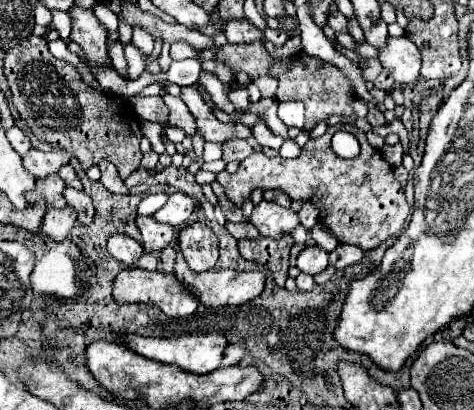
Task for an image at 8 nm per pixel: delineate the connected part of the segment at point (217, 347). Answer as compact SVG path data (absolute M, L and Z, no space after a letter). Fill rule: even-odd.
M188 334L180 338L146 338L146 336L120 336L120 344L134 350L136 354L162 362L162 364L176 364L184 372L190 374L208 374L220 366L222 352L226 348L226 338L220 334Z

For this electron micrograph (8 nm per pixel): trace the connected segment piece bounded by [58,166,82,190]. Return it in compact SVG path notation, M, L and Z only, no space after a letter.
M62 166L60 172L58 172L58 176L60 176L68 186L74 186L74 188L80 188L80 190L82 190L82 182L80 182L80 178L76 176L76 172L72 170L72 166Z

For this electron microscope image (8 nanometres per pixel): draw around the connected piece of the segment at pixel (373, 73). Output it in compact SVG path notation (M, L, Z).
M366 60L366 62L362 64L362 68L364 68L364 78L366 78L366 80L374 80L374 78L380 74L382 64L380 64L378 60Z

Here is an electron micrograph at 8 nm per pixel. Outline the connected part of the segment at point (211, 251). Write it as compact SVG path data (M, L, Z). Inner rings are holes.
M190 224L180 230L178 246L188 266L196 272L212 270L218 262L218 240L208 224Z

